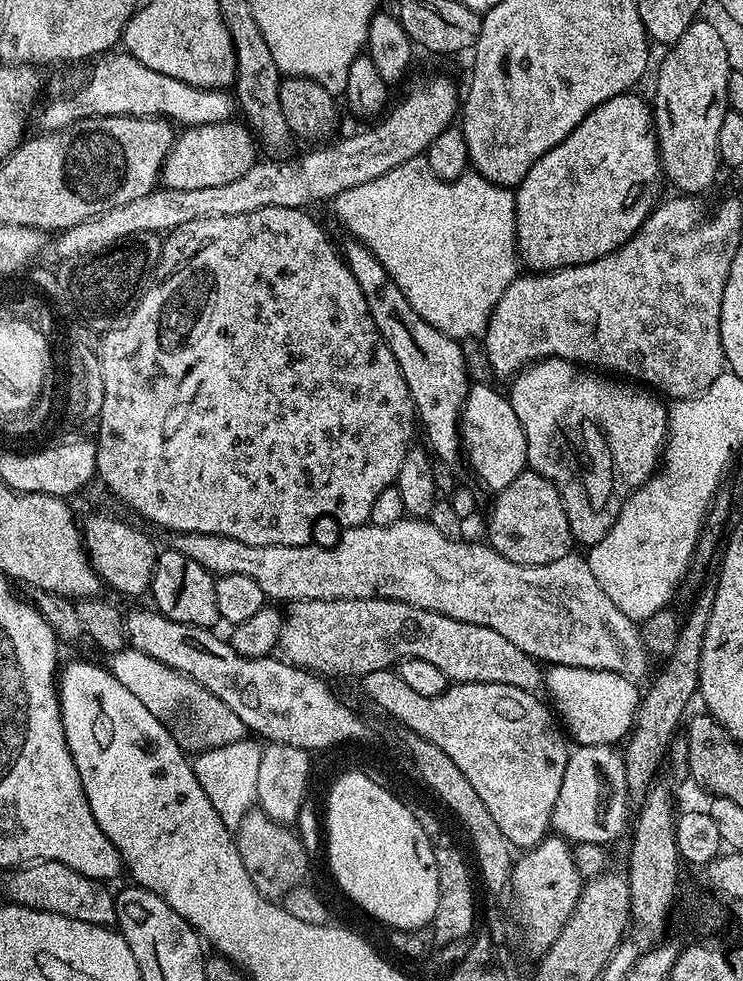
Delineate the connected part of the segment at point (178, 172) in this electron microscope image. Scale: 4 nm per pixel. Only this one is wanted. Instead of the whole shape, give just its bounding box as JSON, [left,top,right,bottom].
[159,118,258,190]

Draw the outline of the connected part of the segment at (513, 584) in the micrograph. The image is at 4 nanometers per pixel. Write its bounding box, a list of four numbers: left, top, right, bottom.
[174,518,650,682]

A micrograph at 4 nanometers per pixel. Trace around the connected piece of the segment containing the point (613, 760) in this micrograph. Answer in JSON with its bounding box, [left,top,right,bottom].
[550,745,630,845]

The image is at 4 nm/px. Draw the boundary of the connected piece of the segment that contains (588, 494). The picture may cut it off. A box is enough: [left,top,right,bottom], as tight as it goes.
[506,356,668,546]

